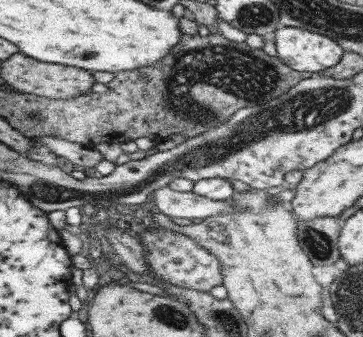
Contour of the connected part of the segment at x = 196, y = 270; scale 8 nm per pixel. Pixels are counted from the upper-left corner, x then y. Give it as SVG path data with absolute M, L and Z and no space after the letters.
M148 228L137 236L139 242L145 243L148 251L148 263L154 270L154 276L161 283L172 283L178 287L209 292L213 287L224 286L224 275L221 274L222 264L215 255L197 245L197 241L189 235L183 235L166 229Z

